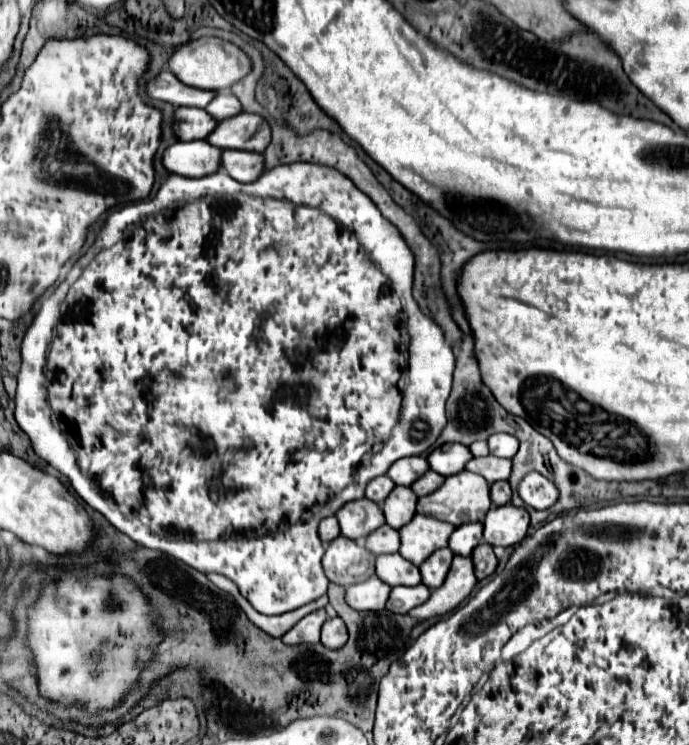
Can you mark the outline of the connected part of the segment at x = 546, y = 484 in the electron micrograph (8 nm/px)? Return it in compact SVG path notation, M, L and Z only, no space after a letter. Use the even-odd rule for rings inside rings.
M531 471L519 483L519 497L533 509L549 509L557 501L559 493L549 479L545 479L541 473Z

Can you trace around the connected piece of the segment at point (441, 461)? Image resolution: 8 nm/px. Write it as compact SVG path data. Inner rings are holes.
M445 443L445 445L437 447L435 451L431 451L429 457L427 457L427 461L429 461L429 467L435 473L441 473L443 477L449 477L453 473L463 471L465 463L471 457L473 455L471 455L469 447L465 447L461 443Z

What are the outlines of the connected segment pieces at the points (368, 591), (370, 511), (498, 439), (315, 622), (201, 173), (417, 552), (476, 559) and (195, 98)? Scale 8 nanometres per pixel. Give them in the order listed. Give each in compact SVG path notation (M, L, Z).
M373 575L367 581L349 585L345 589L345 601L357 611L381 611L385 607L389 591L391 587Z
M369 499L349 501L345 507L341 507L341 511L335 513L335 517L339 521L341 535L355 541L367 537L371 531L385 523L381 507Z
M495 433L487 439L487 443L489 443L489 453L503 459L511 459L519 447L519 441L507 433Z
M325 609L313 611L307 617L303 617L295 627L291 627L281 639L287 645L297 645L297 643L317 643L319 641L319 631L321 625L327 621Z
M177 141L163 151L163 167L169 173L183 177L205 177L219 169L221 149L207 141Z
M415 515L405 527L399 529L399 555L409 563L421 565L433 551L447 547L447 539L453 531L455 527L445 521L437 521L427 515Z
M487 543L477 545L477 547L473 549L471 559L473 559L473 567L475 567L475 577L477 577L477 579L489 577L489 575L495 571L495 567L497 567L497 557L493 555L491 545L487 545Z
M161 71L157 77L147 81L147 95L151 99L159 99L159 101L171 103L175 107L183 105L183 107L205 109L215 93L187 87L171 71Z

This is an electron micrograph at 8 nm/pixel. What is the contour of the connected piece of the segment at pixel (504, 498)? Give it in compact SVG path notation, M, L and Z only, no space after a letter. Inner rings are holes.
M507 481L491 483L489 493L491 493L491 503L493 505L507 505L511 501L511 487L509 487Z

